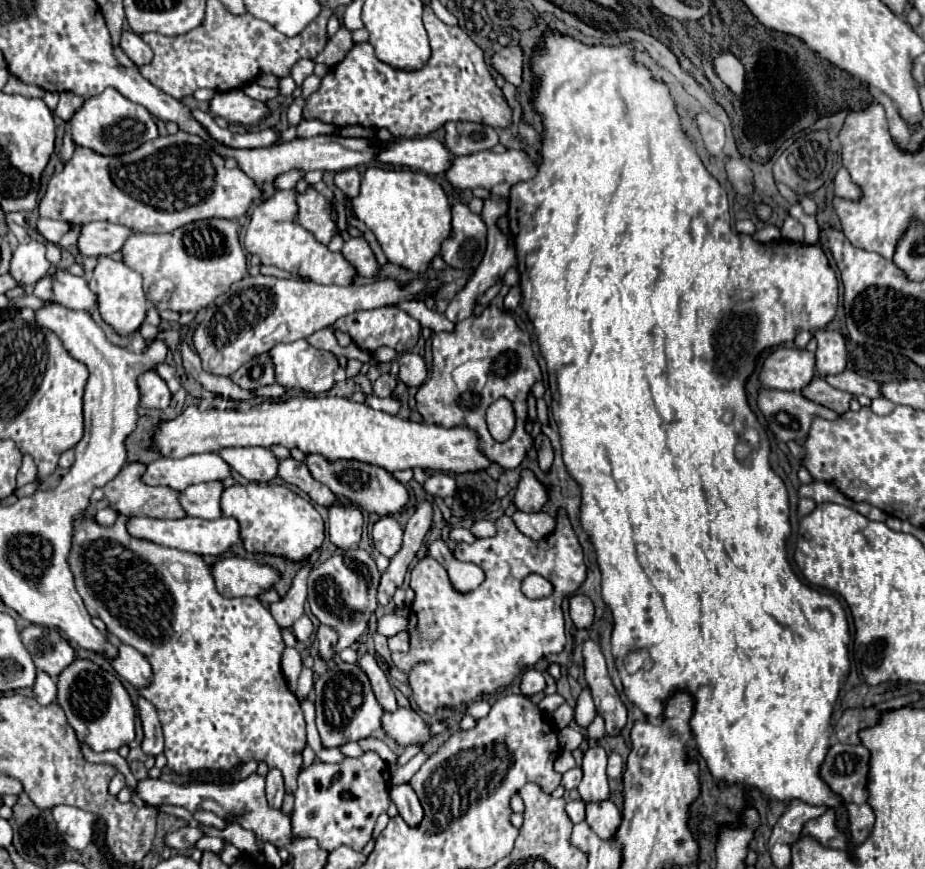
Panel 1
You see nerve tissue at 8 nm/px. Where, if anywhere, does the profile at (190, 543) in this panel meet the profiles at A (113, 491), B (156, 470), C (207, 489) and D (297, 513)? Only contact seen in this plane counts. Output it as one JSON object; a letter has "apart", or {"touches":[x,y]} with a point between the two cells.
{"A":{"touches":[158,518]},"B":"apart","C":{"touches":[204,518]},"D":{"touches":[237,521]}}

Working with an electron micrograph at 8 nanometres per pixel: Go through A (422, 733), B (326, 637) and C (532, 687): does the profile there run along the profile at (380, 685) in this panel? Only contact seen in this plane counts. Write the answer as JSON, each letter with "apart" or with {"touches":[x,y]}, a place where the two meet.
{"A":{"touches":[391,711]},"B":"apart","C":"apart"}

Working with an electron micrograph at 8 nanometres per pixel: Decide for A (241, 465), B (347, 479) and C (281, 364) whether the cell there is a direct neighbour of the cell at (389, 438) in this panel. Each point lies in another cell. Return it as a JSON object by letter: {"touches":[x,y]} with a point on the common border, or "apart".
{"A":{"touches":[244,446]},"B":{"touches":[350,460]},"C":{"touches":[317,394]}}

